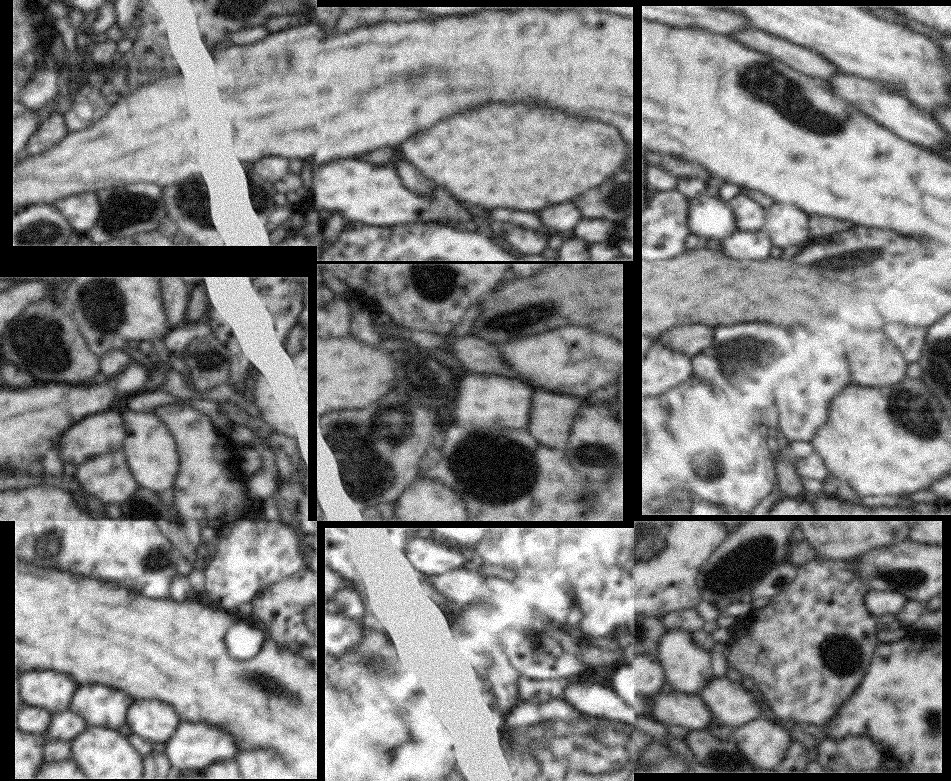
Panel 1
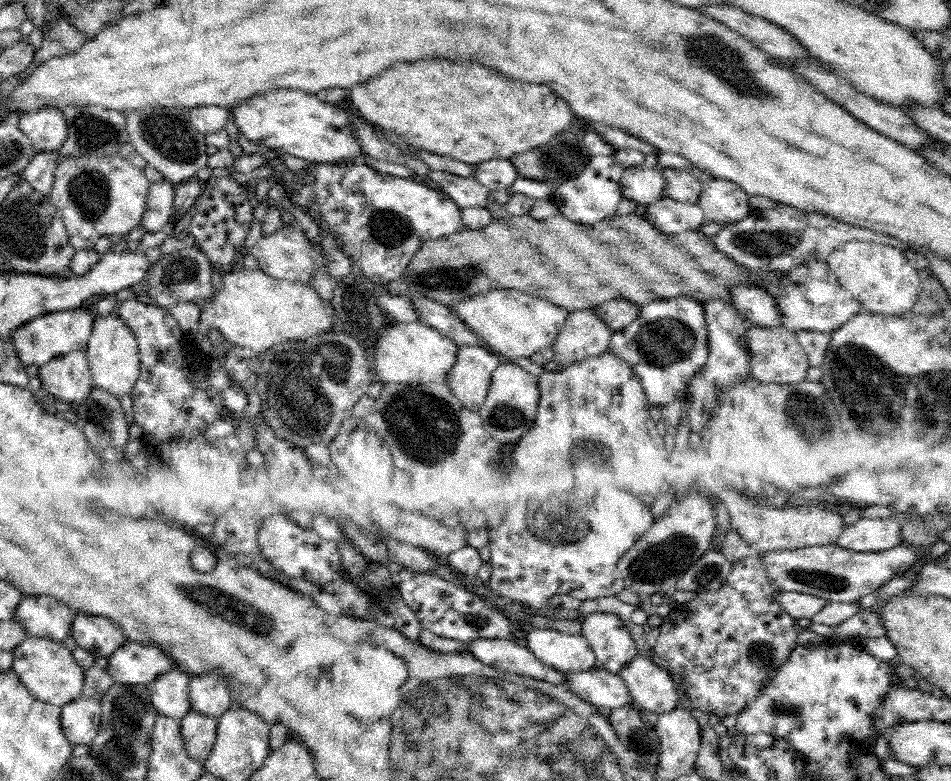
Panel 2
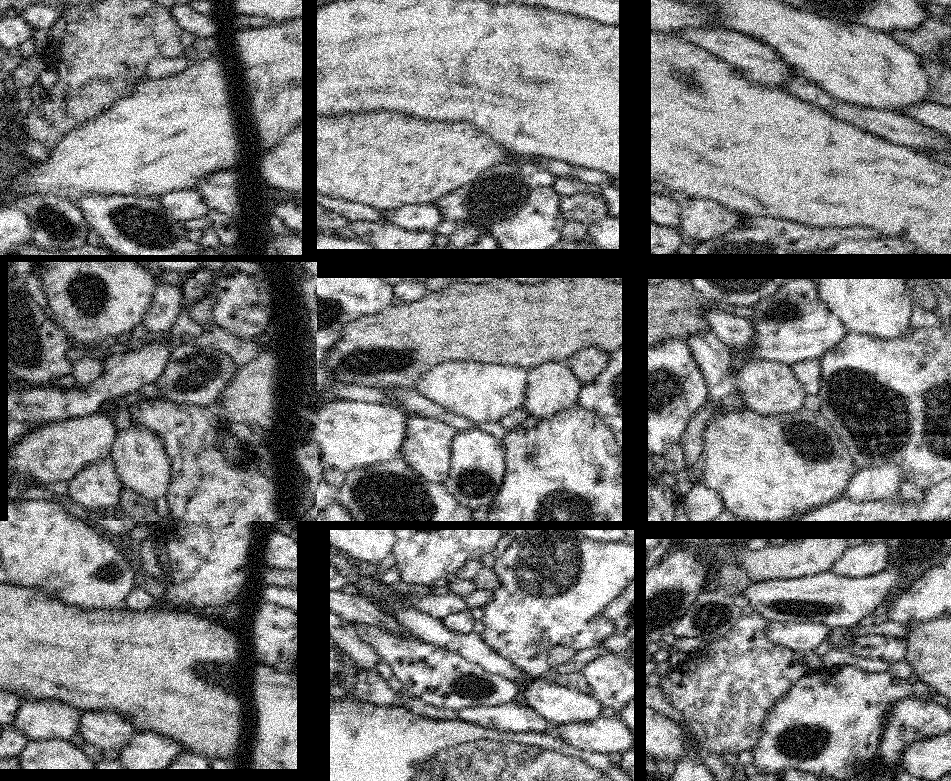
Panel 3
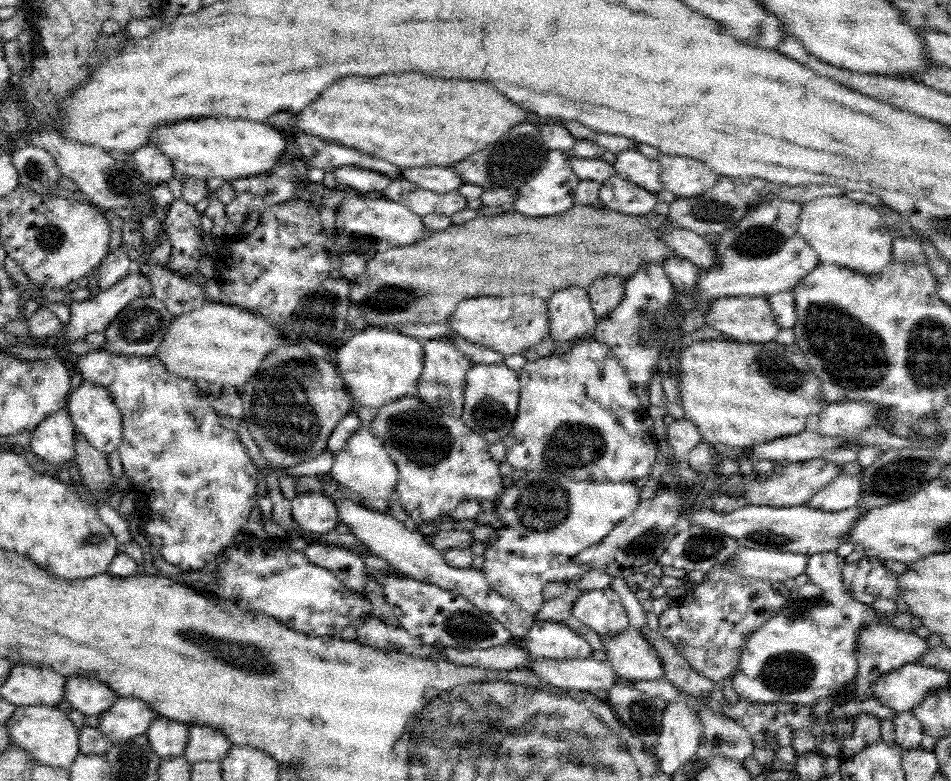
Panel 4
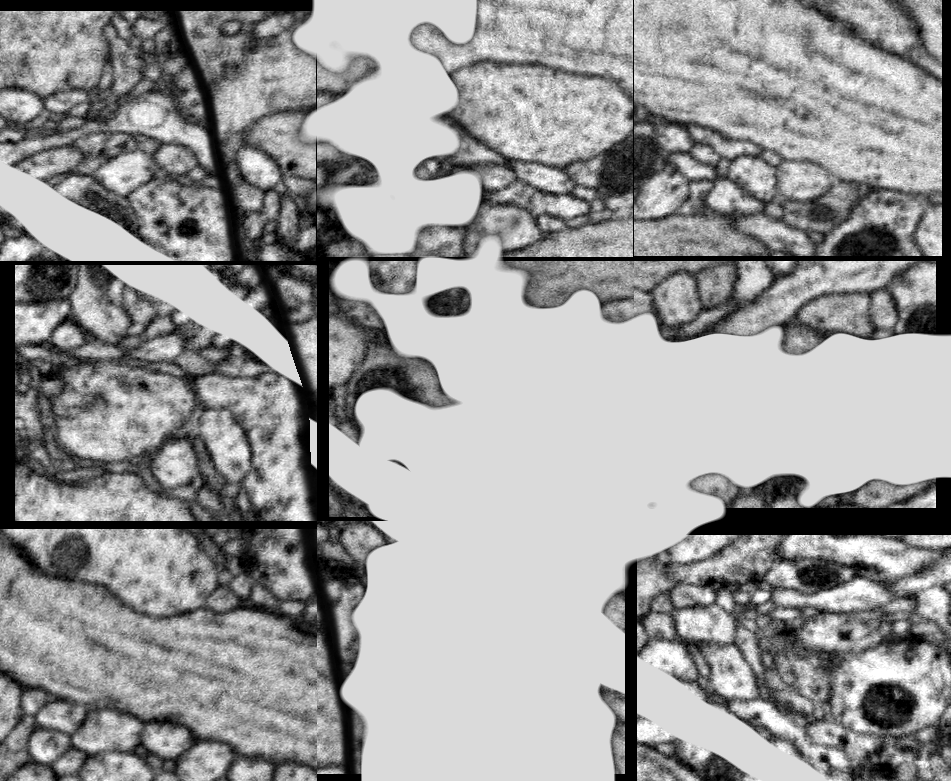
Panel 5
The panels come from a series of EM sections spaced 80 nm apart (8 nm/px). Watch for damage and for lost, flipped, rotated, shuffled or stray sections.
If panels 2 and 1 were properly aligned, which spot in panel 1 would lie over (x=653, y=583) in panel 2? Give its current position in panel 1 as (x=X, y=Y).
(x=727, y=594)

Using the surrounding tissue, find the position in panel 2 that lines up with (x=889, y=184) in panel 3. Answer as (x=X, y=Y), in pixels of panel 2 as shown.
(x=908, y=193)

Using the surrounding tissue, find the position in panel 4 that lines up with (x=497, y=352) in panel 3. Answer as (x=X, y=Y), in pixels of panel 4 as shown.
(x=516, y=283)

